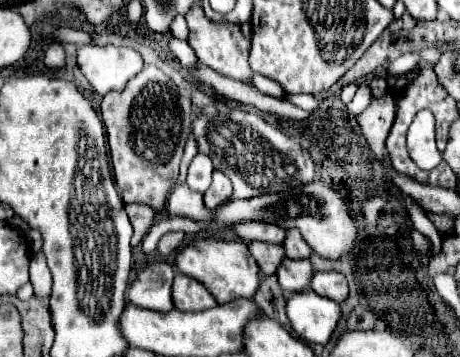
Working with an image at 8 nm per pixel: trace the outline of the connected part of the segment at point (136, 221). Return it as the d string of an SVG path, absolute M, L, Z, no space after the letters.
M130 203L130 205L126 205L126 213L128 213L128 217L130 217L130 221L132 221L132 227L134 227L132 245L138 245L138 243L142 243L144 235L146 235L148 229L152 227L154 217L156 217L156 211L154 211L150 205Z

